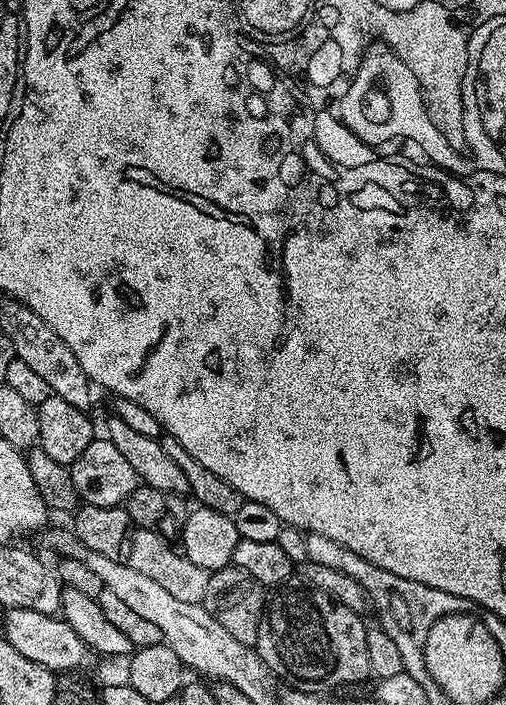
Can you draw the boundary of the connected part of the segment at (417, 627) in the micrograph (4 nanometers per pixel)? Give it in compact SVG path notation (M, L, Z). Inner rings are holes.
M307 533L306 554L309 560L318 562L321 566L330 566L330 570L342 570L342 574L354 578L354 582L358 582L358 586L362 586L362 590L368 595L371 611L373 613L376 611L376 616L380 619L377 620L378 627L386 634L390 634L390 639L395 642L400 651L404 671L409 672L416 680L427 681L428 671L424 669L426 666L424 647L426 638L430 634L430 626L434 626L434 622L438 622L443 616L465 611L469 607L468 600L458 598L458 594L446 594L446 590L434 590L434 586L422 586L422 582L414 582L410 578L398 578L398 574L390 574L390 570L382 570L382 566L374 566L374 562L366 562L366 558L362 558L358 554L354 554L354 550L334 542L334 538L326 538L326 534Z

